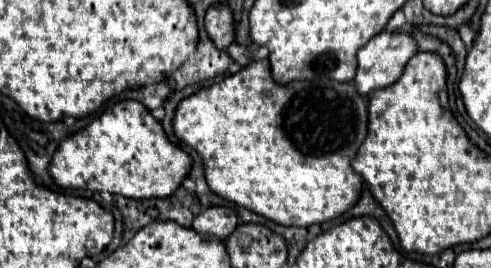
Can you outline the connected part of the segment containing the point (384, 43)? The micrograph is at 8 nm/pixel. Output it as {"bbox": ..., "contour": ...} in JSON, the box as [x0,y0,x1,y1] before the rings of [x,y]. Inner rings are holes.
{"bbox":[353,31,417,95],"contour":[[[381,31],[379,35],[375,35],[357,53],[359,65],[357,65],[357,73],[355,73],[355,79],[353,79],[353,85],[355,85],[357,93],[359,95],[369,95],[375,89],[381,89],[385,85],[393,85],[401,77],[407,59],[411,59],[415,53],[417,53],[417,45],[415,45],[415,41],[407,33]]]}

